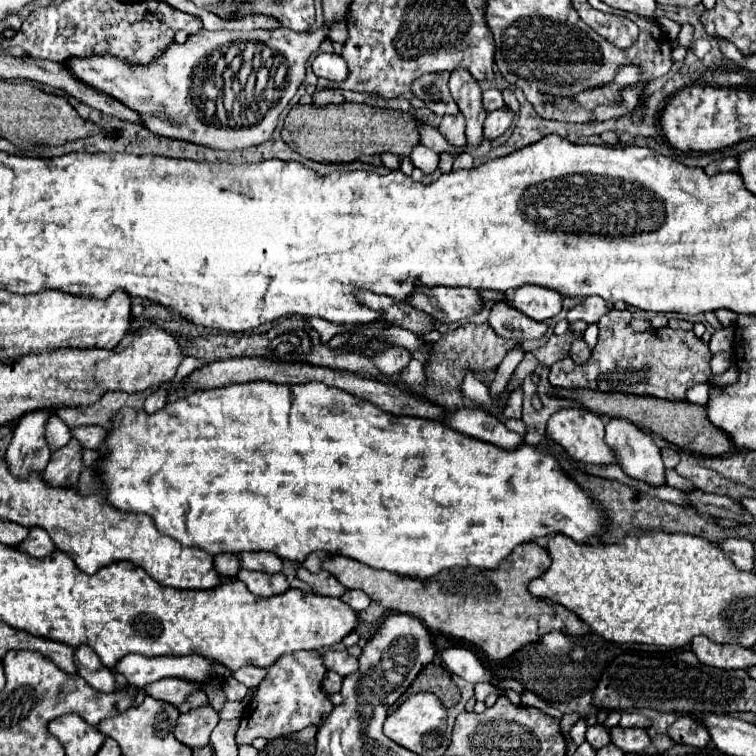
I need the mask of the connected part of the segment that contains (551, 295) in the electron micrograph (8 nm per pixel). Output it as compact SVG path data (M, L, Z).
M526 285L516 289L514 307L536 321L548 321L562 311L562 297L558 291L550 291L546 287Z

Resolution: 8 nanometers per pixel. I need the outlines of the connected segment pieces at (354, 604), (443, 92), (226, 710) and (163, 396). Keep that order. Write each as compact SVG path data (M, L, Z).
M346 591L342 595L342 601L348 603L356 611L364 611L370 605L370 597L364 591Z
M448 73L422 75L412 83L412 93L436 115L456 115L460 111L448 89Z
M226 701L222 711L220 711L220 719L238 719L240 711L244 709L244 703L238 701Z
M158 387L148 399L146 399L146 405L144 405L144 411L148 413L154 413L158 411L160 407L164 407L168 401L168 389L166 387Z

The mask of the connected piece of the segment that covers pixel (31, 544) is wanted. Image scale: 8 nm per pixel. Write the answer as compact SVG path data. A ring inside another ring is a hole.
M32 527L30 535L18 545L18 549L24 551L24 553L28 553L30 557L46 557L46 555L50 555L50 553L56 551L56 545L52 543L50 535L44 529Z

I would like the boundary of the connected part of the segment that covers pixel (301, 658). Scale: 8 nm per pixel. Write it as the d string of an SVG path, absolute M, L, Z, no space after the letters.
M296 651L292 655L282 655L272 667L268 667L266 679L256 689L252 701L246 705L240 729L236 733L238 747L252 743L258 737L274 739L294 731L300 731L308 725L320 725L334 709L328 701L328 695L322 691L322 679L326 667L318 651Z

